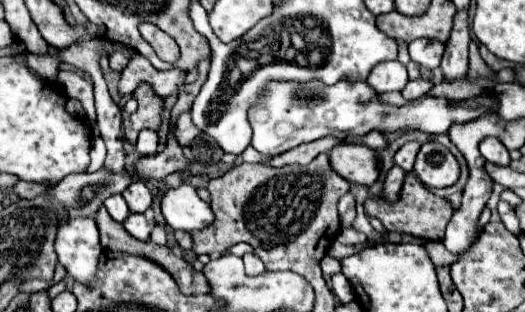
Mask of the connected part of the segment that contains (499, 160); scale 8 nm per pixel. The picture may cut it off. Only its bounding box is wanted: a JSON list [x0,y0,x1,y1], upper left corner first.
[479,137,509,165]

